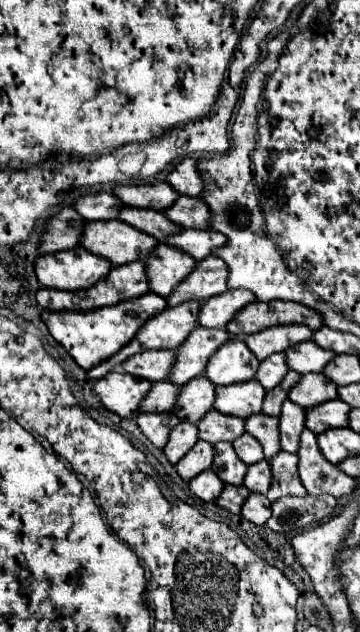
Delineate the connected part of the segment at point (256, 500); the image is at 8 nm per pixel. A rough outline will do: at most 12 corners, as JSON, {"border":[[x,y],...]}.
{"border":[[252,493],[242,515],[254,525],[264,525],[272,513],[266,495]]}

